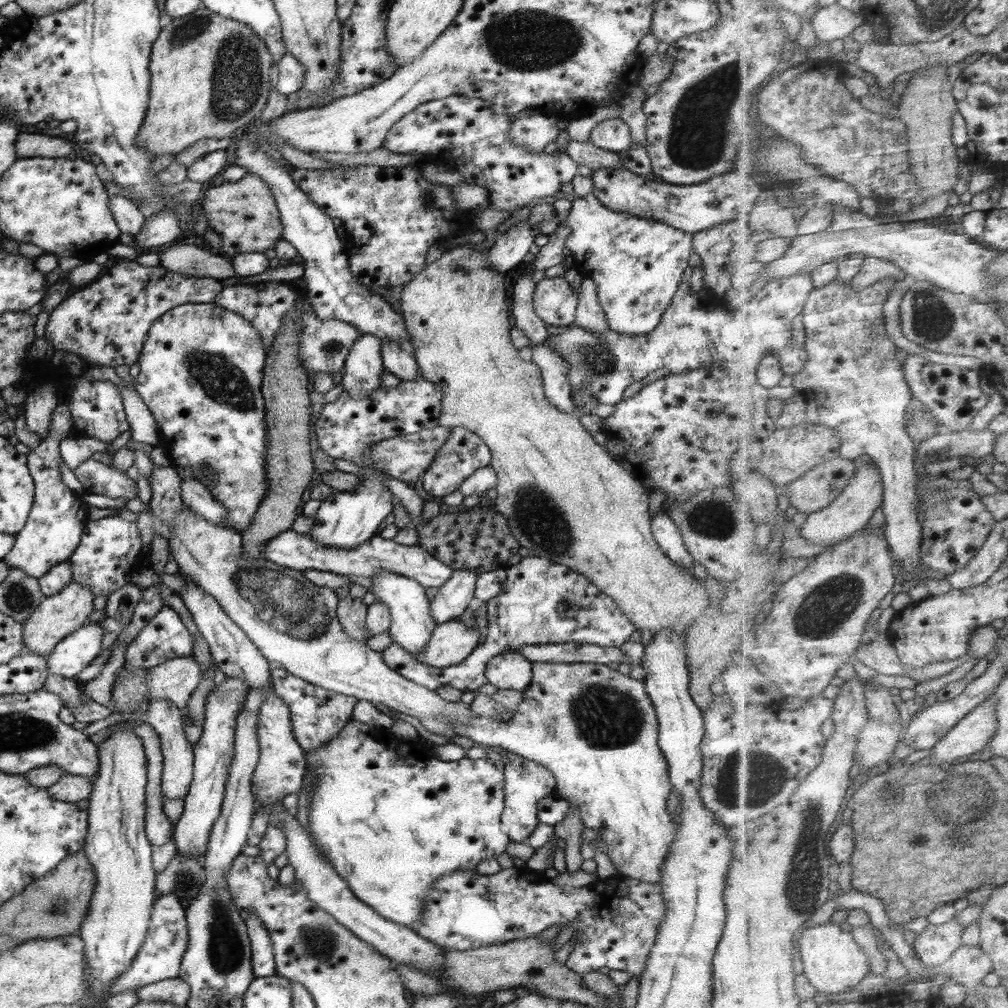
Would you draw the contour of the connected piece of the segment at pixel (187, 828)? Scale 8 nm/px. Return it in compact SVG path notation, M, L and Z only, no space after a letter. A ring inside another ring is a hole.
M226 677L206 698L201 738L193 746L193 780L184 798L183 813L178 817L174 827L174 844L177 852L190 852L202 856L208 850L210 830L222 810L228 767L234 757L236 717L243 708L242 697L246 698L248 692L249 687L245 681Z

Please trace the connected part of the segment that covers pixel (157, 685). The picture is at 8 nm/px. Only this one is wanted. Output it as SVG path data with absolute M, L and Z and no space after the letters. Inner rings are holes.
M180 658L154 666L147 672L149 702L168 700L184 708L201 681L200 666L195 659Z

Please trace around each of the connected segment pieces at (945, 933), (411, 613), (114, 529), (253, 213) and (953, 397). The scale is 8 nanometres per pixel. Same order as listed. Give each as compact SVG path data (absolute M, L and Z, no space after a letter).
M959 917L946 924L931 923L926 932L918 933L916 952L930 968L945 965L964 946L965 932Z
M388 571L380 575L372 575L370 584L375 600L383 603L390 612L391 624L388 632L393 642L404 648L412 657L416 657L428 643L432 630L438 626L432 621L429 612L430 600L426 596L426 588L414 579Z
M119 515L103 517L98 520L87 520L79 545L69 558L73 566L72 578L78 584L90 588L94 596L110 596L118 588L130 584L128 574L150 570L146 564L149 554L142 551L142 538L136 527L136 521L130 522Z
M246 174L236 182L223 182L220 186L209 186L202 194L199 204L204 208L207 224L212 226L222 240L220 253L229 258L244 252L264 253L282 240L282 221L275 198L266 182L258 176Z
M918 354L908 356L905 368L915 398L922 400L937 422L949 431L960 432L969 429L974 418L990 402L990 394L986 394L982 388L980 370L957 365L934 364Z

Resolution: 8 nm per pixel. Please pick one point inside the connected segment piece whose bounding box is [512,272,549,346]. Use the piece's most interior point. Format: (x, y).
(525, 318)

